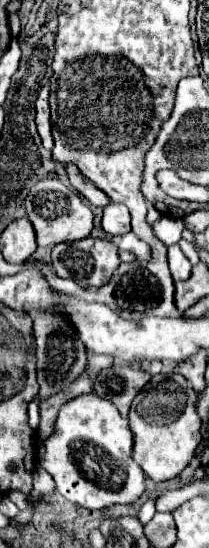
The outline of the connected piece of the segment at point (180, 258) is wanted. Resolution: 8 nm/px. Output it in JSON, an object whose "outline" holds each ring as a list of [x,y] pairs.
{"outline":[[[178,245],[168,247],[168,263],[170,263],[170,273],[172,273],[174,281],[182,281],[182,279],[190,277],[192,265],[190,265],[188,257],[180,251]]]}

